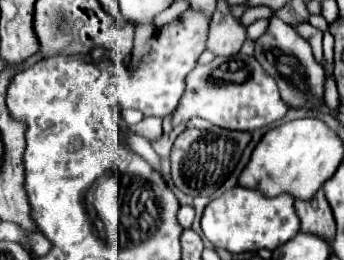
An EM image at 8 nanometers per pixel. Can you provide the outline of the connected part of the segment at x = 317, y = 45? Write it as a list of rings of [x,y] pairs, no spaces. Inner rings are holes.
[[[300,22],[300,24],[296,26],[296,32],[310,42],[310,46],[312,46],[312,50],[314,50],[314,58],[316,58],[318,62],[322,62],[322,32],[320,32],[318,28],[310,26],[308,22]]]

